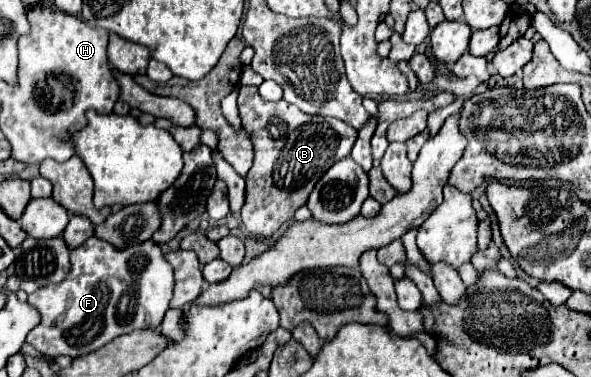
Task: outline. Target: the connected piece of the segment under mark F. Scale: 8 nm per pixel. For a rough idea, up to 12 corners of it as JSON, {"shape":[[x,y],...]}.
{"shape":[[90,237],[28,295],[28,343],[80,357],[160,327],[174,277],[154,241]]}

